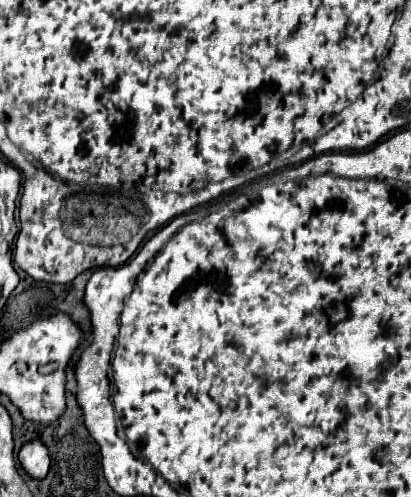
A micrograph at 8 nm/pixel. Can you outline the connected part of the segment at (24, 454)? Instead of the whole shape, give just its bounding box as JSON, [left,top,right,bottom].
[18,441,50,479]

